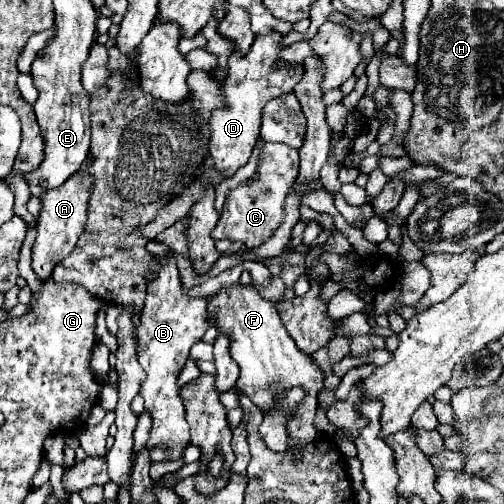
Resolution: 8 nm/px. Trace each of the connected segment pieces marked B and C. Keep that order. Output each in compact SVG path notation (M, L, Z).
M174 255L158 257L158 261L162 267L160 271L152 273L146 305L140 311L140 327L136 331L138 361L146 373L144 381L140 383L140 395L144 397L144 409L152 417L152 429L146 447L160 447L168 453L168 461L176 461L182 459L184 449L188 447L188 423L176 381L190 355L190 347L202 339L206 329L212 327L212 321L208 323L206 299L190 299L184 295Z
M264 143L260 147L260 157L256 167L258 179L244 181L226 195L226 203L220 213L220 219L212 229L212 239L214 241L230 239L232 243L240 241L246 245L246 249L256 249L266 239L270 239L284 219L284 199L288 195L290 185L298 177L298 169L300 163L298 163L296 149L288 149L288 145Z

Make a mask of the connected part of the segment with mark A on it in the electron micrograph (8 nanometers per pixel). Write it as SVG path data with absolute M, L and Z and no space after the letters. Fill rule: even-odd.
M84 165L84 169L80 173L76 173L76 177L70 177L60 189L50 189L42 197L44 209L40 213L40 221L36 227L38 237L32 247L32 269L40 281L50 279L52 269L64 257L68 257L68 253L74 249L80 233L84 231L86 215L88 215L88 191L86 189L88 189L88 165Z

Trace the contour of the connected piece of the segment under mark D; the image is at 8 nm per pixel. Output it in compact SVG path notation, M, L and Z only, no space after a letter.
M280 33L258 35L252 43L250 51L242 57L240 53L232 53L228 59L228 75L220 85L222 97L226 105L222 109L212 111L210 115L210 155L214 159L216 169L224 177L232 177L242 165L248 163L258 139L262 125L262 109L264 105L280 97L280 93L292 93L296 83L300 83L304 75L304 67L276 67L276 57L280 53Z

